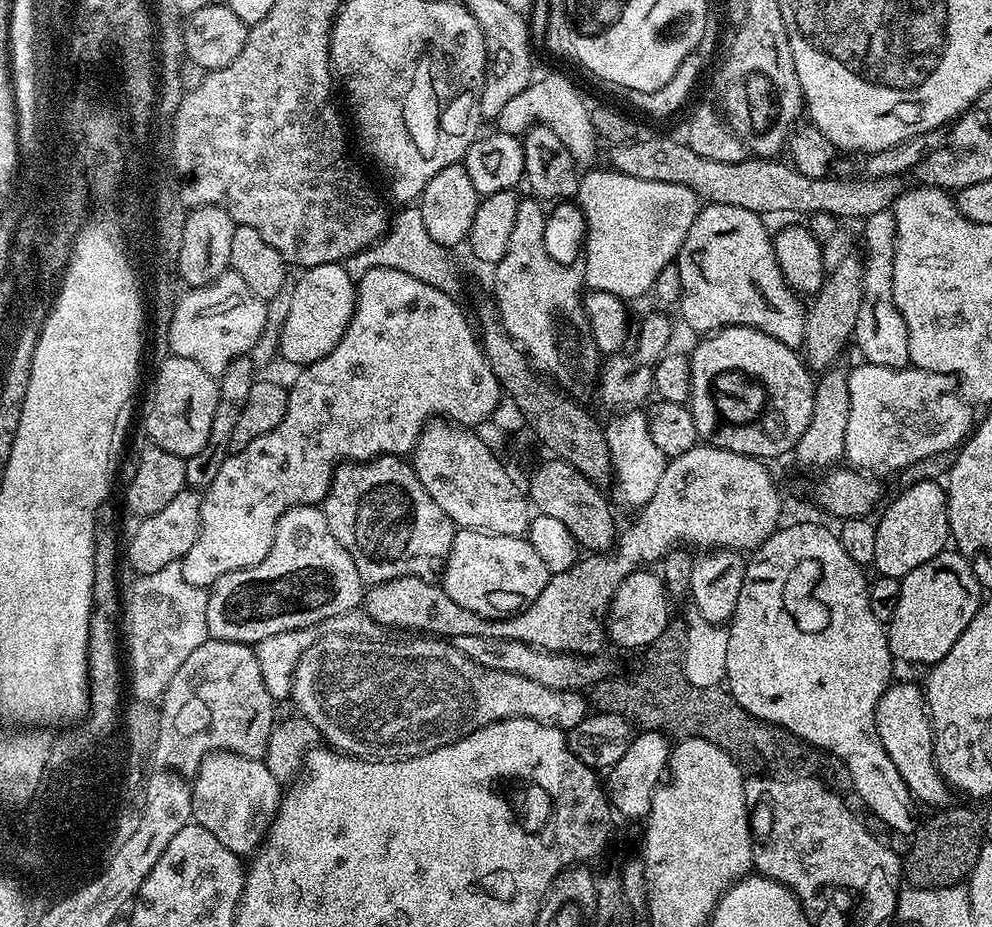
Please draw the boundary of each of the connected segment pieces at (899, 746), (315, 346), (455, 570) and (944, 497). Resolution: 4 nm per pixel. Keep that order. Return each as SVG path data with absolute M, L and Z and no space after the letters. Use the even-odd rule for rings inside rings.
M893 683L882 694L876 707L876 729L888 757L898 766L898 774L906 782L917 801L944 808L950 803L951 787L945 782L944 775L936 771L936 755L932 749L932 722L928 714L925 697L912 684Z
M343 263L319 264L303 269L299 275L280 328L280 356L288 364L307 366L326 358L338 346L342 334L346 334L346 326L356 309L356 284Z
M461 528L448 546L442 587L458 606L466 606L466 610L474 610L474 614L490 620L503 620L530 606L542 594L549 575L546 562L538 558L534 546L524 536L495 536L493 532Z
M920 480L900 492L888 504L888 509L875 521L877 538L874 541L875 571L882 576L902 577L918 566L930 562L950 544L948 530L948 494L943 483Z

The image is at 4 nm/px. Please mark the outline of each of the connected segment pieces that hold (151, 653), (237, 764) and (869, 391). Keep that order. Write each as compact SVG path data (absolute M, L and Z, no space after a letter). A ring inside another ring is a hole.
M179 563L166 566L154 574L136 576L133 584L126 588L126 599L122 604L122 640L128 643L126 648L126 664L132 667L132 692L140 700L159 702L164 699L166 686L170 686L170 678L174 678L178 666L202 646L202 642L210 639L206 626L206 606L208 592L198 586L190 586L186 578L182 578Z
M209 752L200 763L192 784L193 823L209 830L232 853L248 856L259 847L268 831L281 795L281 783L263 759L248 759L233 752Z
M860 362L848 373L850 386L850 422L846 422L846 442L843 459L851 467L884 478L887 472L900 472L911 464L920 464L931 456L940 456L959 449L974 428L973 405L967 404L959 391L948 389L949 381L936 372L927 372L915 366L887 368Z

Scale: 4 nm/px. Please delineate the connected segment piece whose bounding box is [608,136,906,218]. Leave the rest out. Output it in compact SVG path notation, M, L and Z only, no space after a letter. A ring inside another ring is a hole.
M652 136L649 140L640 140L641 138L633 138L627 144L617 144L611 149L608 160L611 171L621 172L630 178L638 178L646 182L670 182L678 186L686 186L690 191L695 192L701 201L710 204L721 204L722 206L742 206L742 210L750 210L751 212L759 212L761 214L769 214L768 212L825 212L828 216L857 216L863 218L870 214L878 214L879 212L889 211L895 205L896 199L906 190L905 181L898 176L873 176L871 178L863 178L864 180L832 180L833 178L825 178L823 180L815 180L814 178L806 178L806 174L802 174L793 168L791 163L783 162L776 158L745 158L738 162L714 162L710 158L702 158L702 154L694 154L694 150L690 150L687 143L671 140L668 136Z

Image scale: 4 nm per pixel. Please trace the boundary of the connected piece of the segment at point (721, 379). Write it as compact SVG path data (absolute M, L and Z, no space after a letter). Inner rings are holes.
M721 328L718 332L705 335L701 340L704 341L693 352L690 352L690 398L687 402L688 407L692 409L697 437L705 445L725 448L743 456L769 458L768 456L780 456L783 452L791 453L796 447L798 438L802 438L802 430L810 426L810 414L814 411L814 394L816 393L813 373L804 363L801 353L797 349L770 338L770 334L759 332L757 328Z

